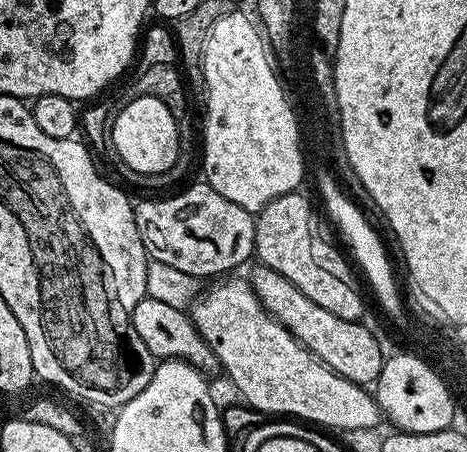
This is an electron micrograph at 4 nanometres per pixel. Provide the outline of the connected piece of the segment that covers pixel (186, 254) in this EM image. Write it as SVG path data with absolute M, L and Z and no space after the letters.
M206 183L192 185L185 193L177 197L168 197L165 201L136 201L136 226L138 235L144 244L144 250L153 261L167 263L177 271L186 271L186 275L197 279L204 277L219 278L228 275L231 269L253 260L256 251L256 219L248 210L238 207L238 203L230 203L218 191L214 191Z

